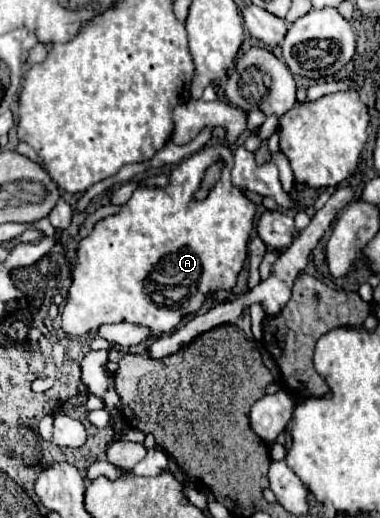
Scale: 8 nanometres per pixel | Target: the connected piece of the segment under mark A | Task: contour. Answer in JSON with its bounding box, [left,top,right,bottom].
[61,143,255,337]

